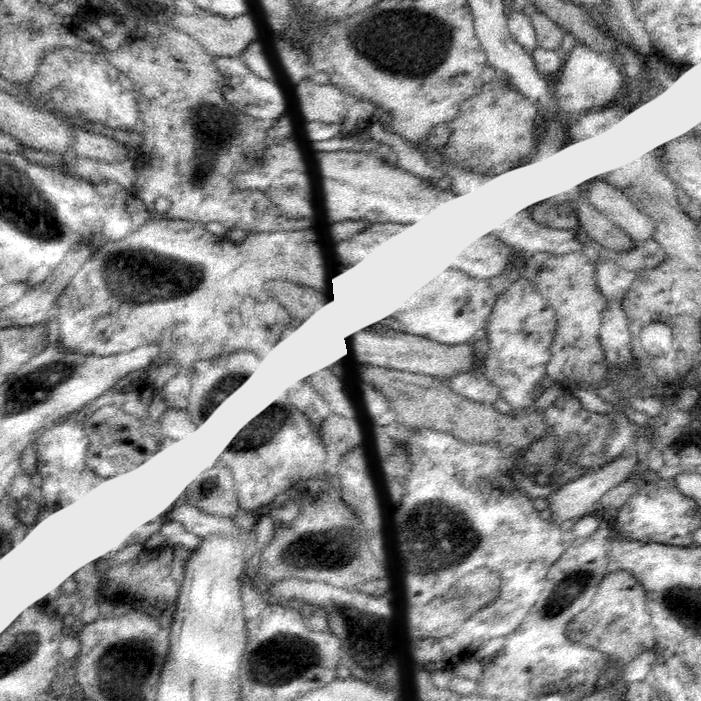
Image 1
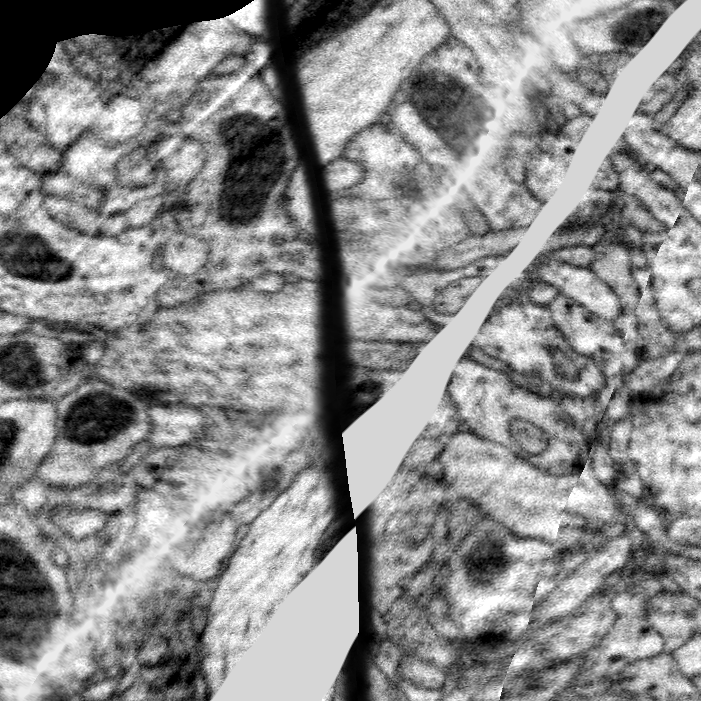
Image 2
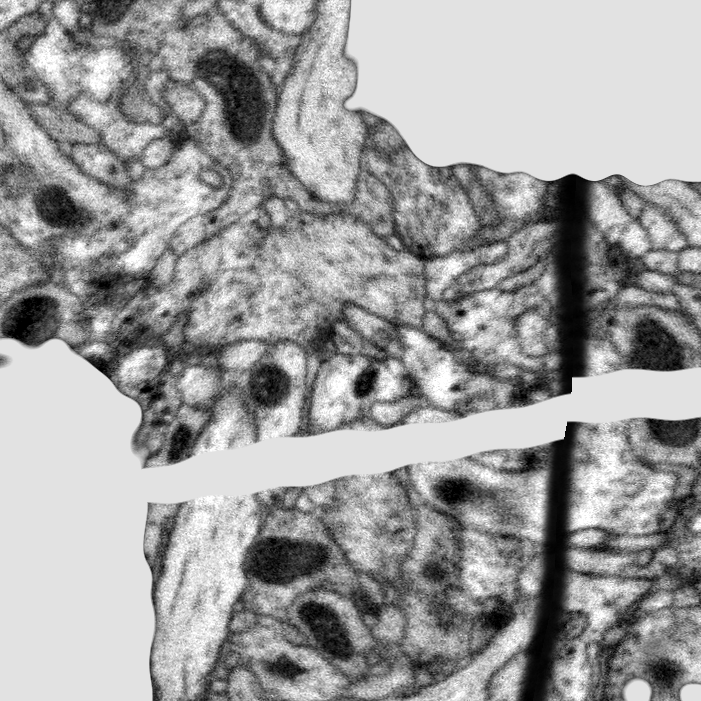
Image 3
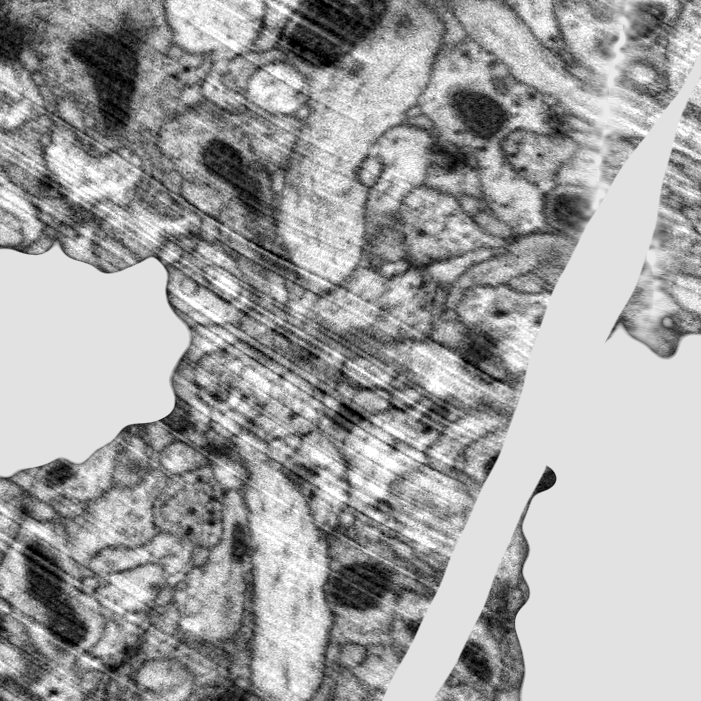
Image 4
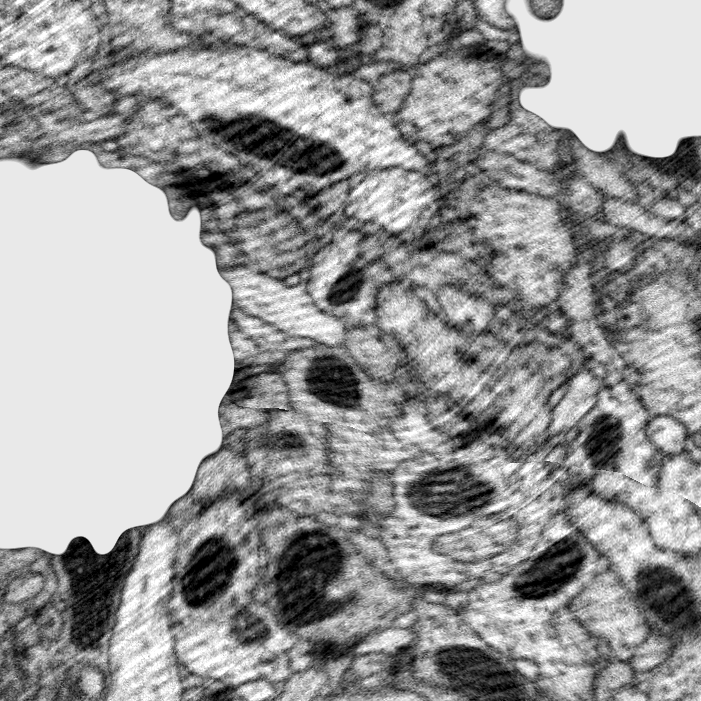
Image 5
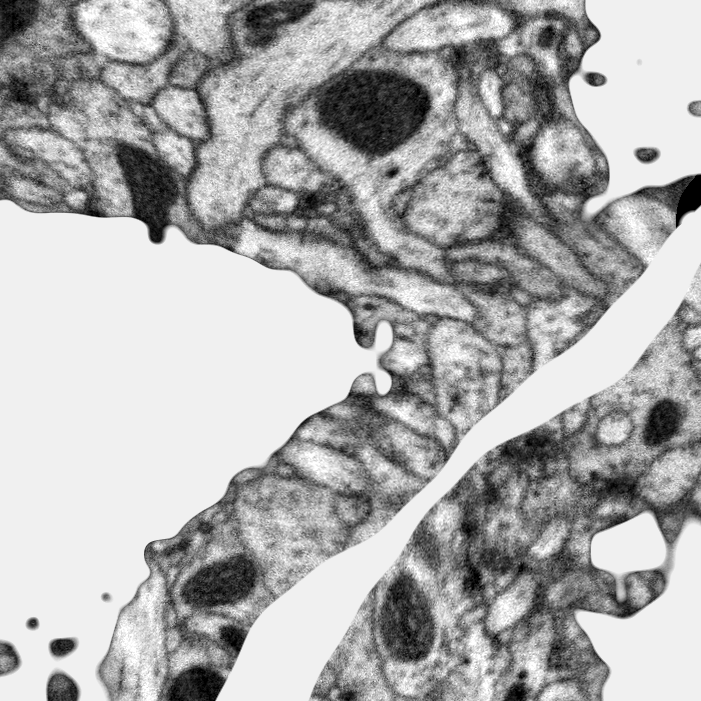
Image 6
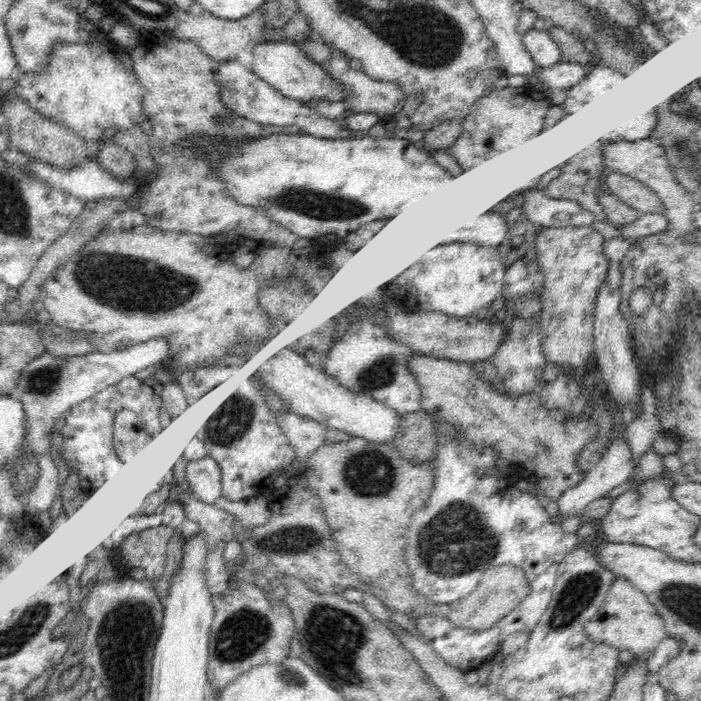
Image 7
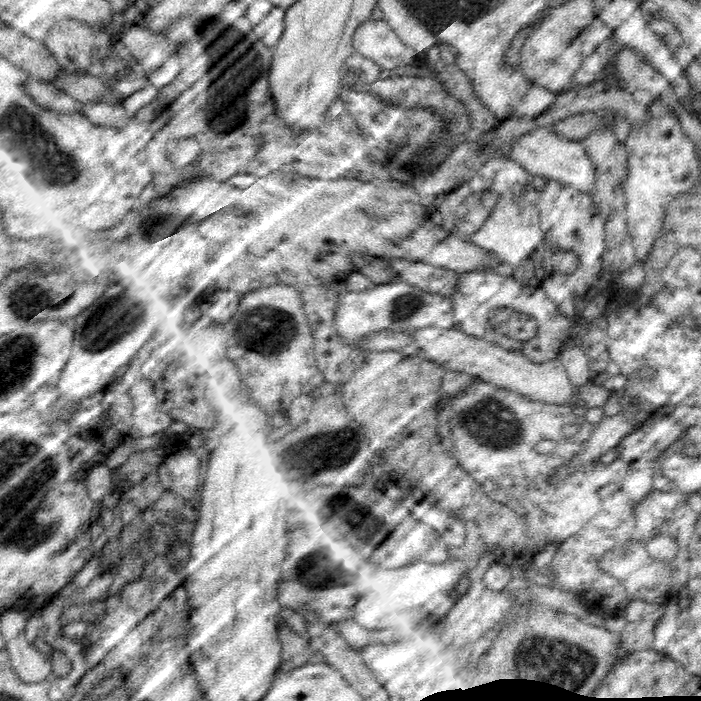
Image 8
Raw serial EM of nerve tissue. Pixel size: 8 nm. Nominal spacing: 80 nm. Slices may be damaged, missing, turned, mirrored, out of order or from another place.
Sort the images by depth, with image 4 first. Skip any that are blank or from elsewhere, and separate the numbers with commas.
4, 3, 2, 8, 6, 1, 7, 5

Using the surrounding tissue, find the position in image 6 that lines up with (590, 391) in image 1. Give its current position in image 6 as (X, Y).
(542, 466)

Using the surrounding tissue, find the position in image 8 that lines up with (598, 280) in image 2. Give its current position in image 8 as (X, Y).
(586, 154)

